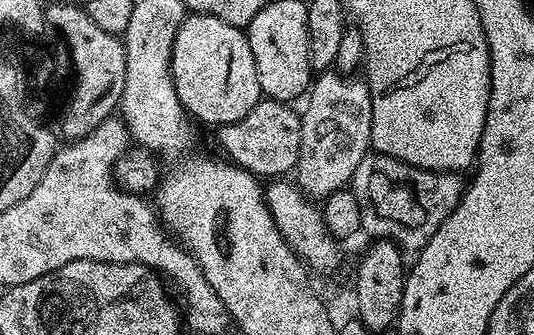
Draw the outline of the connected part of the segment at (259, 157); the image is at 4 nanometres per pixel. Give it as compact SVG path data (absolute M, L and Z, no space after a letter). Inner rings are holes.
M262 99L254 105L247 117L239 117L234 123L220 124L217 139L221 142L220 154L234 163L250 171L252 175L264 177L285 177L294 170L299 157L299 141L301 140L300 114L288 103L280 103L277 99Z

